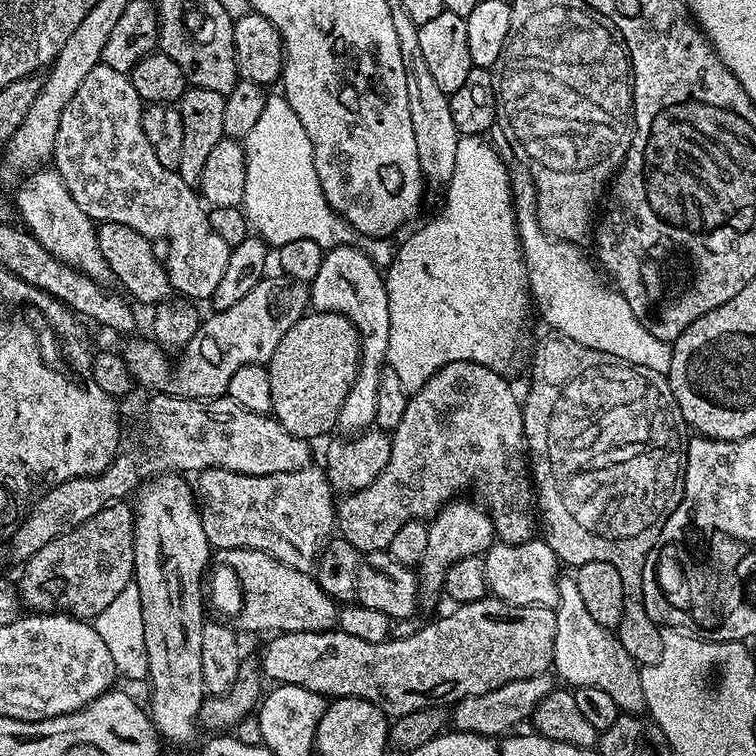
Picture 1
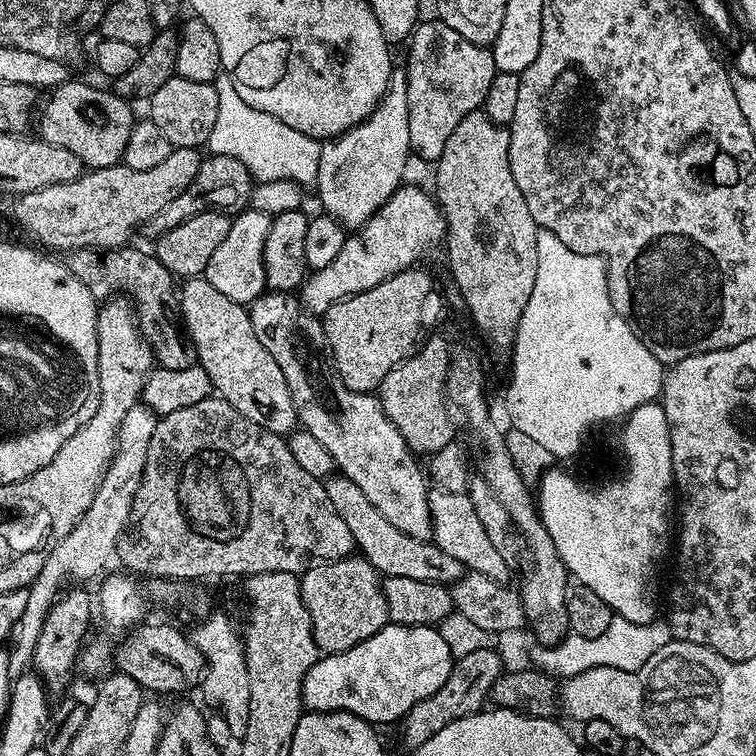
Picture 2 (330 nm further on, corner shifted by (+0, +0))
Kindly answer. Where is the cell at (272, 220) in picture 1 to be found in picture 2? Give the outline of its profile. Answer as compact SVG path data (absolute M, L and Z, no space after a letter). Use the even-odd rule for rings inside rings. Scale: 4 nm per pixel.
M227 74L217 75L214 83L218 94L218 118L214 122L214 130L210 130L207 151L218 156L238 158L238 162L242 162L242 166L246 166L257 181L288 179L301 186L315 185L321 141L242 102L242 98L238 98L238 90L234 90L234 82Z

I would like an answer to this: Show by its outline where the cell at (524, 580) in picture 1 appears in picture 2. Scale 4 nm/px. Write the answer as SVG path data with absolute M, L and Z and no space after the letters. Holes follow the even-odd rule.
M432 490L428 494L428 509L432 512L432 536L434 542L446 554L453 558L458 558L465 569L469 572L486 574L499 584L508 584L508 572L510 566L502 554L498 554L498 549L494 542L490 542L486 530L482 530L482 522L478 522L478 510L474 510L474 502L464 492L445 492L443 490Z

